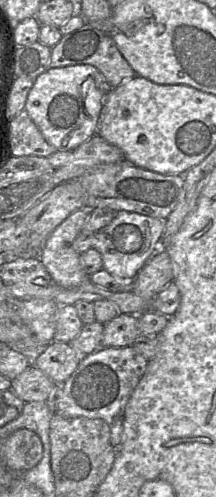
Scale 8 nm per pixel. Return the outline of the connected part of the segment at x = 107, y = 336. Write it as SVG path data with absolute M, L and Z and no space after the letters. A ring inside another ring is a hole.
M119 313L111 321L104 324L101 346L132 346L138 334L138 317L133 314Z

